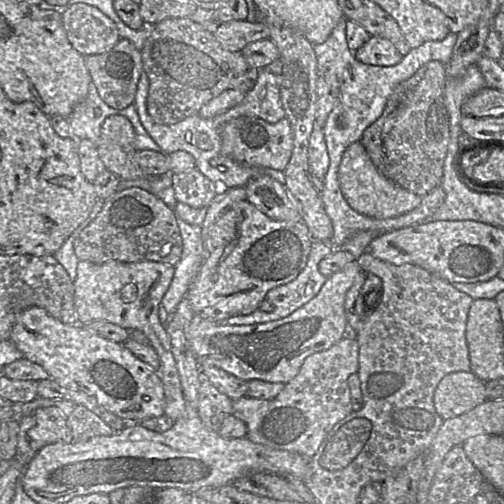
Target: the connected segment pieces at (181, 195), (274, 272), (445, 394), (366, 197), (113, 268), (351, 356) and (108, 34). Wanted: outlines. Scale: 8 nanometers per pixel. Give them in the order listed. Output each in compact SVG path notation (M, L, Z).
M197 168L187 173L173 174L172 179L177 201L192 208L207 208L220 194L219 185L204 176Z
M247 200L235 203L232 210L238 220L236 237L209 253L186 295L194 315L214 322L225 322L230 317L249 315L257 310L268 291L291 282L305 268L314 241L304 221L273 220Z
M456 371L438 383L433 403L443 420L468 412L487 399L485 382L472 371Z
M361 142L352 143L344 152L338 170L338 180L349 206L359 214L374 219L397 217L421 204L420 196L402 188L379 172Z
M79 260L74 280L74 306L78 324L103 320L127 330L141 330L149 339L160 359L159 375L165 394L165 415L176 421L186 415L186 399L178 373L176 360L165 324L159 319L159 306L174 276L174 266L154 262L108 261L94 264Z
M349 328L349 338L343 338L330 348L308 356L297 376L285 383L284 389L276 397L272 399L250 397L234 399L232 415L246 423L245 437L252 442L274 449L295 452L310 459L335 424L353 411L348 378L359 368L359 345L355 334L355 331Z
M77 3L62 15L71 45L84 57L111 51L121 40L115 23L98 8Z

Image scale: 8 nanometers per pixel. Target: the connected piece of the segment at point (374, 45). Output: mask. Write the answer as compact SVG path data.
M371 36L354 55L358 61L374 66L393 66L403 57L389 40L377 36Z

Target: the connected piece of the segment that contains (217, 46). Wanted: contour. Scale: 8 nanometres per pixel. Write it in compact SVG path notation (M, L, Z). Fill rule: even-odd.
M171 18L151 24L150 34L140 50L143 72L149 80L147 111L160 125L177 124L198 114L204 104L226 90L249 92L257 82L259 70L251 65L242 52L231 52L222 47L215 35L191 18Z

